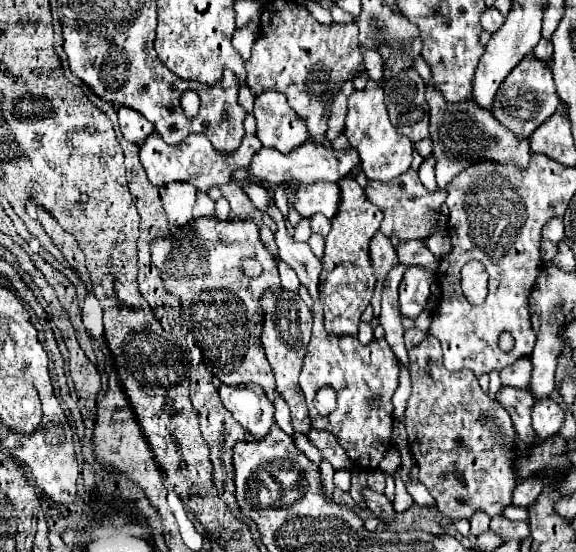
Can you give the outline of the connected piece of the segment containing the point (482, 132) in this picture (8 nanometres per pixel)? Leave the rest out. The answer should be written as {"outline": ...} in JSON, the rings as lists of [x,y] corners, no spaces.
{"outline":[[[429,87],[427,91],[427,103],[429,103],[429,137],[433,143],[435,157],[435,179],[439,189],[443,189],[455,175],[459,175],[463,169],[479,163],[479,161],[495,161],[497,165],[517,165],[525,169],[529,165],[531,153],[529,153],[529,141],[519,141],[509,129],[505,129],[495,117],[483,109],[479,103],[465,101],[465,103],[447,103],[441,93],[435,93],[435,89]]]}

